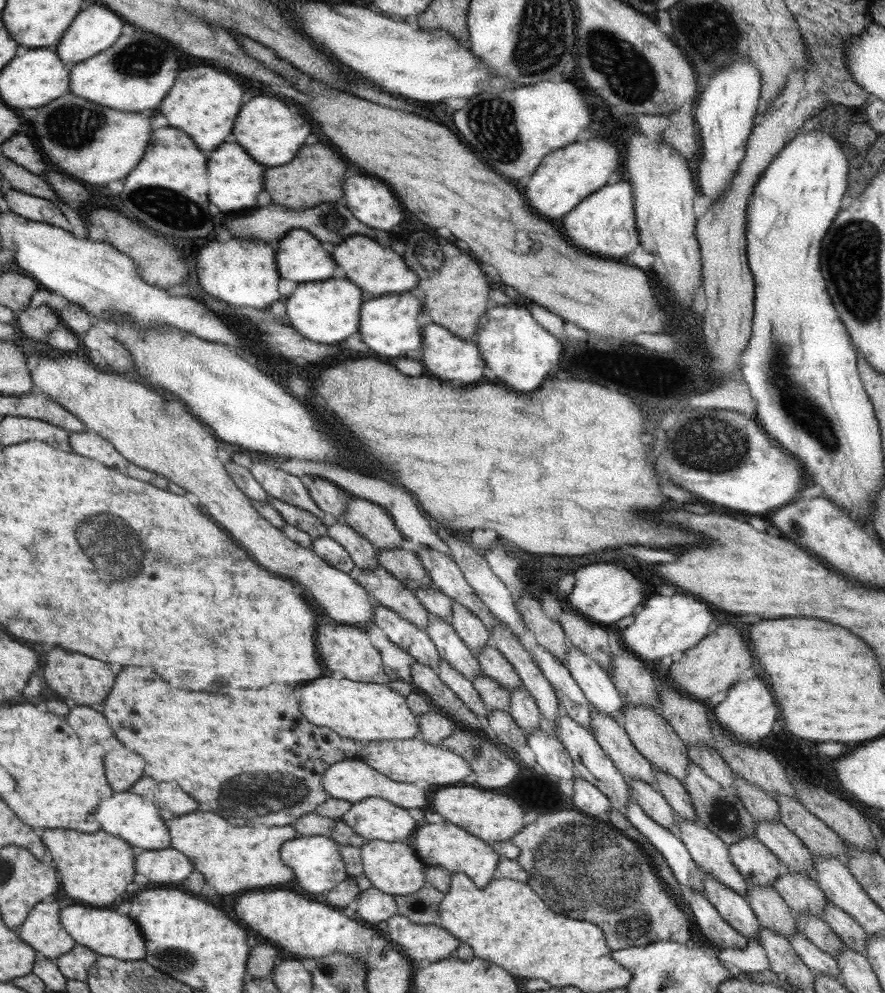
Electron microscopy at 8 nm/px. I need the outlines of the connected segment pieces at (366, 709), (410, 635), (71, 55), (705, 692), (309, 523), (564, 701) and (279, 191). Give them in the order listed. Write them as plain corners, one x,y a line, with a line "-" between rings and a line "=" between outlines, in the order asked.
320,678
300,688
303,716
318,726
327,727
339,736
352,741
411,740
418,738
420,715
412,714
405,696
392,690
388,684
363,683
342,678
=
375,602
374,619
372,622
379,626
393,642
408,652
415,662
433,668
441,661
440,653
425,630
410,624
393,610
=
92,4
75,18
62,38
64,44
61,40
54,49
60,59
64,58
64,64
88,60
110,48
120,37
122,26
124,20
118,13
106,6
=
724,624
716,628
710,636
705,636
694,648
683,652
679,661
669,663
666,680
673,688
690,698
708,703
711,696
716,692
728,690
744,671
756,664
752,654
742,630
738,630
736,626
=
269,496
266,501
276,508
288,524
307,532
313,539
327,536
327,526
312,513
304,511
304,508
298,508
294,504
288,504
287,501
278,500
273,496
=
539,644
532,647
530,652
538,668
554,687
559,707
566,712
566,716
576,721
580,727
593,732
593,726
590,726
592,725
590,716
592,707
584,691
570,674
569,668
=
324,144
304,146
300,148
300,156
296,156
292,164
286,164
280,168
268,168
268,194
274,204
280,204
292,210
306,210
322,202
336,202
338,198
342,198
340,176
344,172
346,172
346,162
332,148

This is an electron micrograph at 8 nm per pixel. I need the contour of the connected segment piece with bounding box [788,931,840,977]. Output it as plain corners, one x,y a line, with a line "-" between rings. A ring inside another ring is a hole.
797,931
788,936
788,940
800,960
810,968
813,974
827,974
834,977
840,974
837,960
814,946
802,933

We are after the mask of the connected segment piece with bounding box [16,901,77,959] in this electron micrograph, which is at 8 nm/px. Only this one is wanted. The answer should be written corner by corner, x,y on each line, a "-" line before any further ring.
58,902
35,904
26,922
16,931
44,958
55,959
66,955
76,946
74,937
63,927

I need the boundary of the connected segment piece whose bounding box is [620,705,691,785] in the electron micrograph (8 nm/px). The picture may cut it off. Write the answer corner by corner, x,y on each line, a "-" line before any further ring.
646,705
624,706
620,721
632,745
638,752
646,760
649,760
658,771
676,778
684,785
684,779
686,779
686,772
691,760
686,750
687,745
674,733
668,721
661,715
658,715
654,707
646,707

